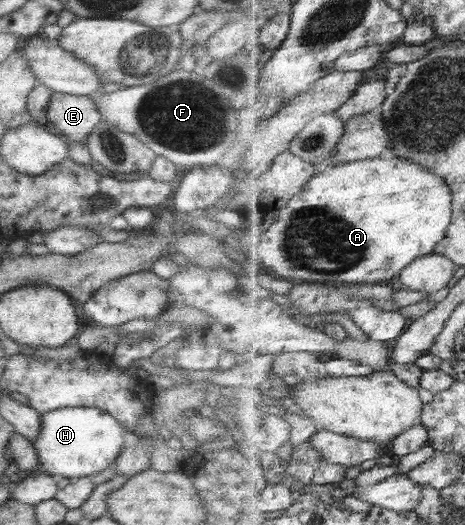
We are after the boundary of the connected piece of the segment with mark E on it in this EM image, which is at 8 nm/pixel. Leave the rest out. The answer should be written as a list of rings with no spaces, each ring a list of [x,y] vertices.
[[[52,92],[46,107],[46,125],[65,143],[83,143],[101,121],[100,113],[87,96]]]

